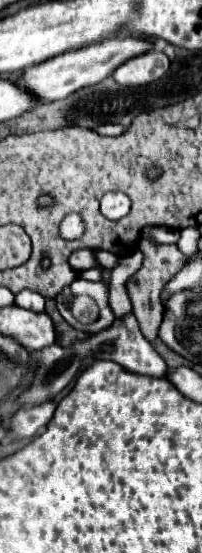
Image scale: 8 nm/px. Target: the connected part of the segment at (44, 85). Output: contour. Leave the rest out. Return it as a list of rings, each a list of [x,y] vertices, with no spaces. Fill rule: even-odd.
[[[135,36],[129,38],[111,38],[111,40],[103,40],[103,44],[93,44],[93,48],[79,48],[75,52],[63,52],[59,56],[53,56],[51,60],[39,62],[27,70],[23,70],[23,74],[19,76],[19,84],[23,84],[25,88],[31,88],[35,92],[35,96],[43,96],[43,100],[53,102],[53,100],[61,100],[67,98],[71,92],[77,92],[79,88],[85,86],[93,86],[99,84],[101,80],[105,80],[109,74],[113,74],[113,70],[123,64],[125,60],[139,56],[147,50],[151,50],[153,44]]]

